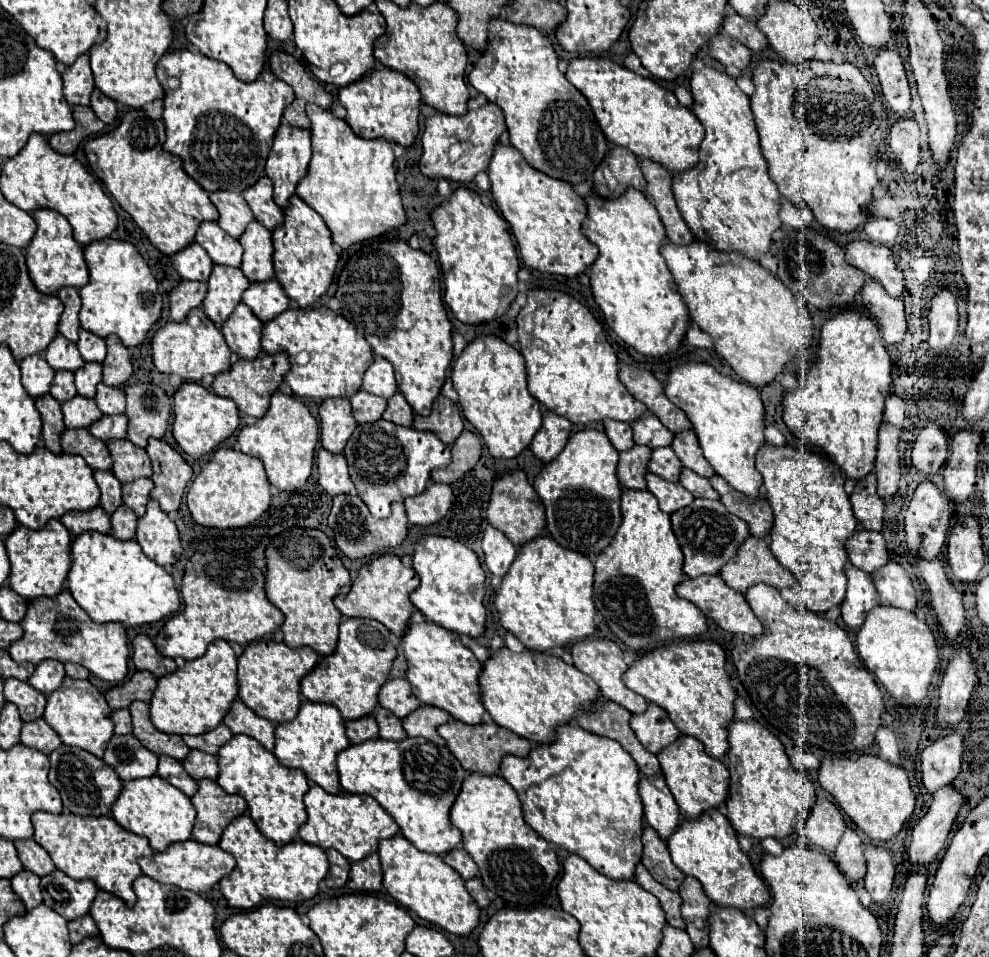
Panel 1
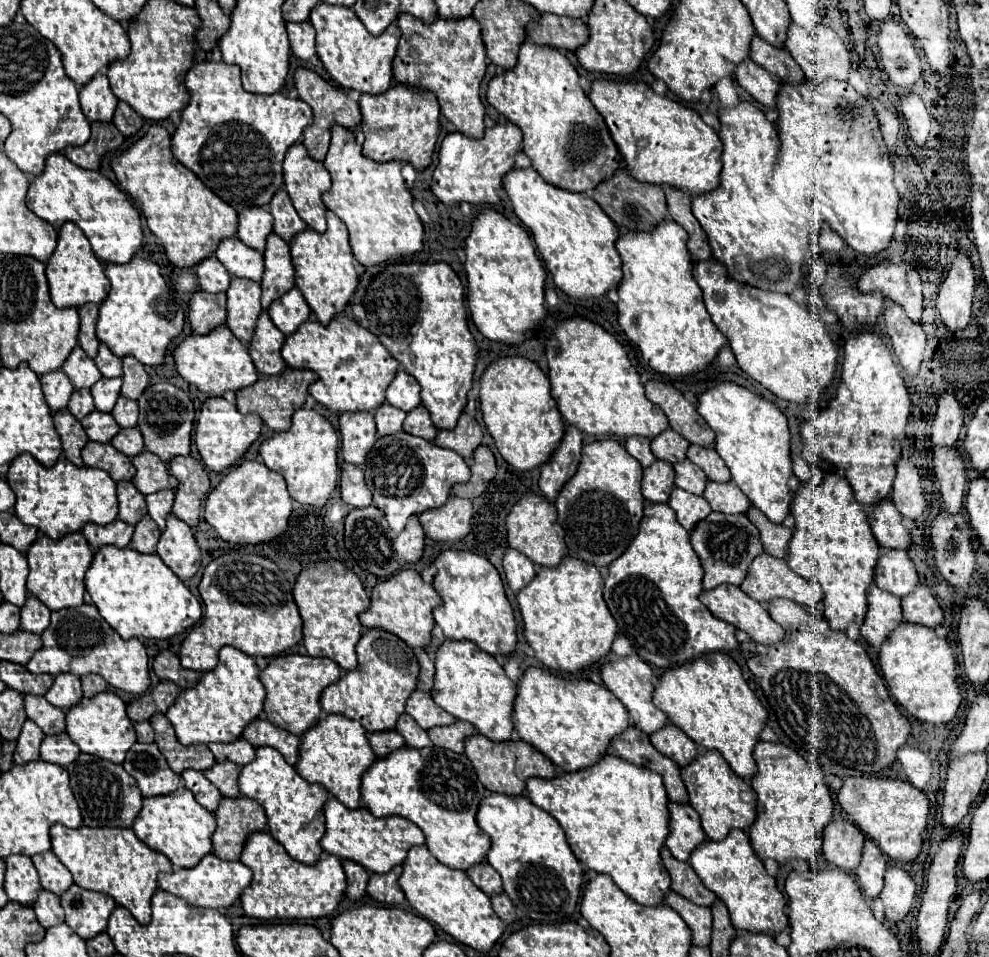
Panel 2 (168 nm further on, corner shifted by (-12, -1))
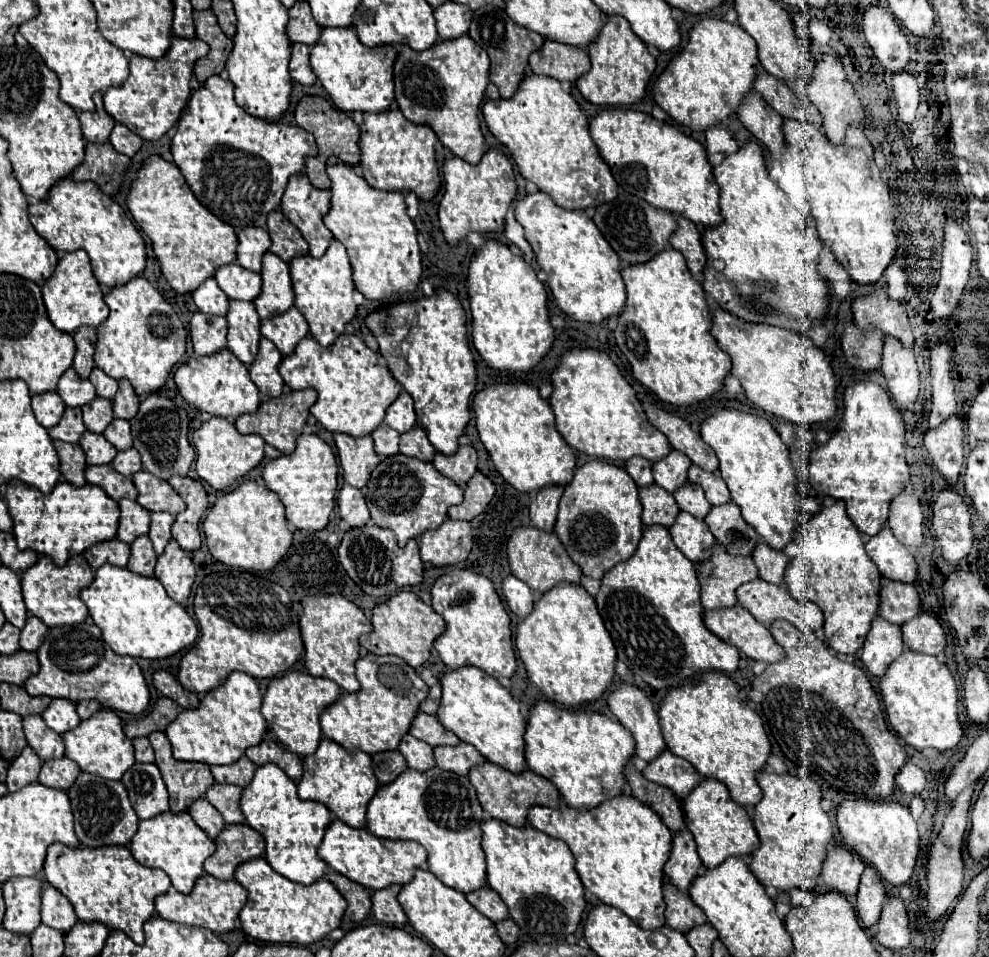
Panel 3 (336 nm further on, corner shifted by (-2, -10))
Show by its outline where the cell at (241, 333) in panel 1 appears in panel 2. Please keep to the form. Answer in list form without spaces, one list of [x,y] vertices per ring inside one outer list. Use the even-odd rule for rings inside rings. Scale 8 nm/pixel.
[[[266,310],[258,318],[254,338],[250,344],[250,356],[260,374],[280,376],[286,370],[286,362],[280,356],[280,348],[284,344],[284,334],[274,326]]]

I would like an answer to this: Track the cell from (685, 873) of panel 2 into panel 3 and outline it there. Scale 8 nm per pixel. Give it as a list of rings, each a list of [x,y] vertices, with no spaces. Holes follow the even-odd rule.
[[[664,881],[664,901],[666,901],[666,925],[686,933],[688,929],[706,923],[704,911],[678,887]]]

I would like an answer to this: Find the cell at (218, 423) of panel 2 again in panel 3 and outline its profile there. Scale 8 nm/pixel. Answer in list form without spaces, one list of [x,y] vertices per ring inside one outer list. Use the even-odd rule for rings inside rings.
[[[212,417],[210,421],[202,423],[200,429],[192,433],[192,443],[196,449],[196,473],[200,479],[208,481],[216,491],[232,487],[264,457],[264,439],[260,435],[238,433],[234,423],[224,417]]]

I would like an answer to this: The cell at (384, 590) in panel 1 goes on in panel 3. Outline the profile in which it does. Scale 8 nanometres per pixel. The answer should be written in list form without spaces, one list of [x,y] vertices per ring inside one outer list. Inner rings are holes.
[[[400,591],[388,601],[372,609],[372,631],[360,637],[360,645],[376,655],[394,653],[410,667],[420,667],[428,661],[434,639],[444,631],[444,619],[412,591]]]

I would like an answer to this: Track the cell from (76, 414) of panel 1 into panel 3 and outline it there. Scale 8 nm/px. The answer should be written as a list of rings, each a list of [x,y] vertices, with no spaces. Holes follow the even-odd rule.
[[[84,431],[84,435],[80,437],[80,447],[86,453],[86,463],[88,465],[104,465],[104,463],[112,463],[114,455],[116,455],[116,447],[112,443],[108,443],[104,439],[104,435],[100,433],[92,433],[92,431]]]

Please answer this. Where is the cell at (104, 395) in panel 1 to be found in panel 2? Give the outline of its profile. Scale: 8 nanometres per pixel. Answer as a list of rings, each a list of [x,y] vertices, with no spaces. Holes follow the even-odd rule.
[[[120,396],[112,410],[112,416],[122,428],[134,428],[138,422],[138,402]]]

